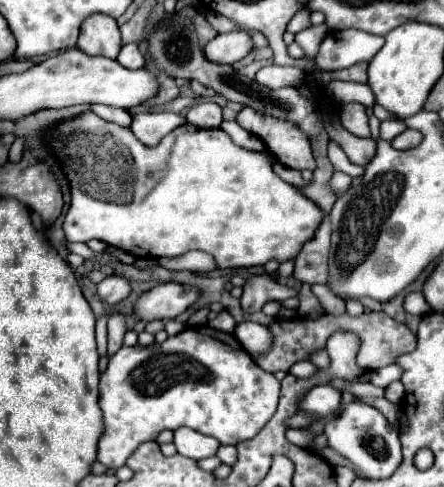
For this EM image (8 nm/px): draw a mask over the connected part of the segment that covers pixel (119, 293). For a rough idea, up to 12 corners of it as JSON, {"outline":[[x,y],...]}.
{"outline":[[109,275],[97,285],[101,301],[117,305],[131,291],[129,281]]}

